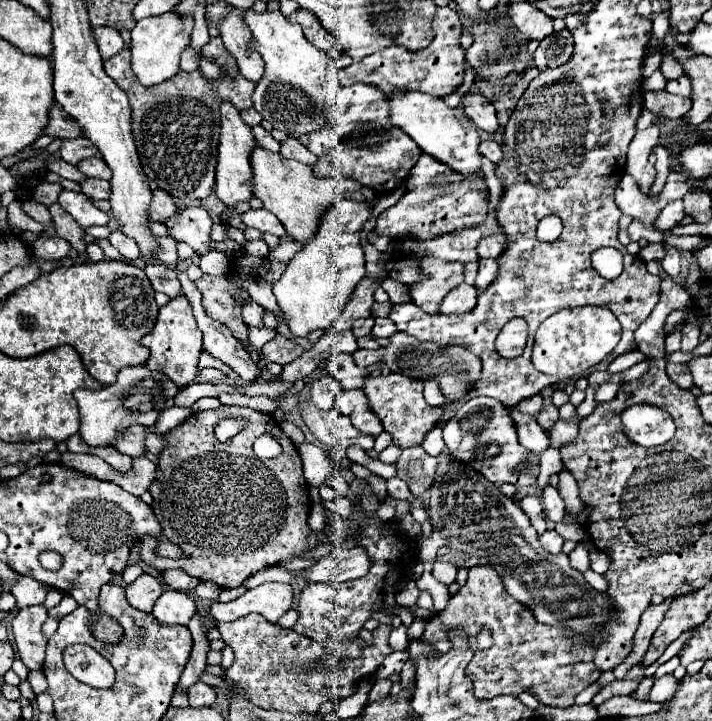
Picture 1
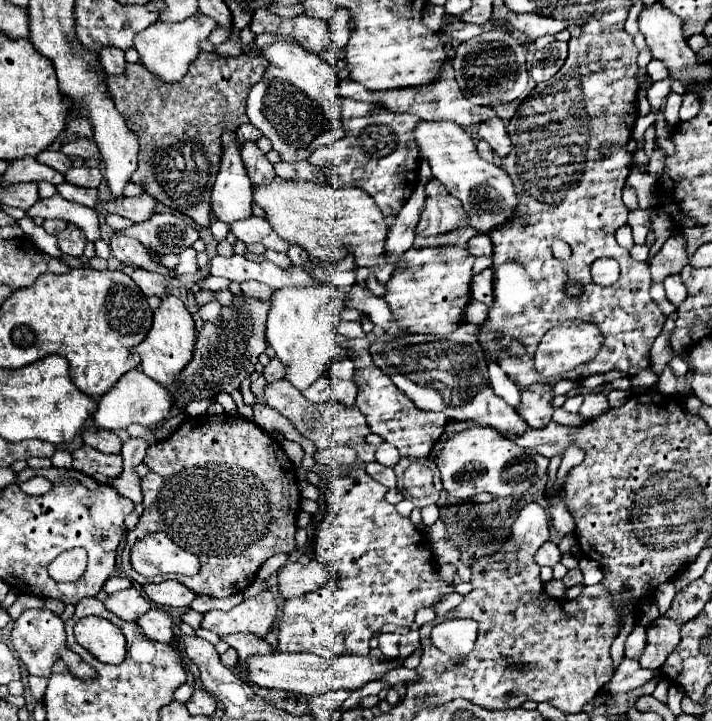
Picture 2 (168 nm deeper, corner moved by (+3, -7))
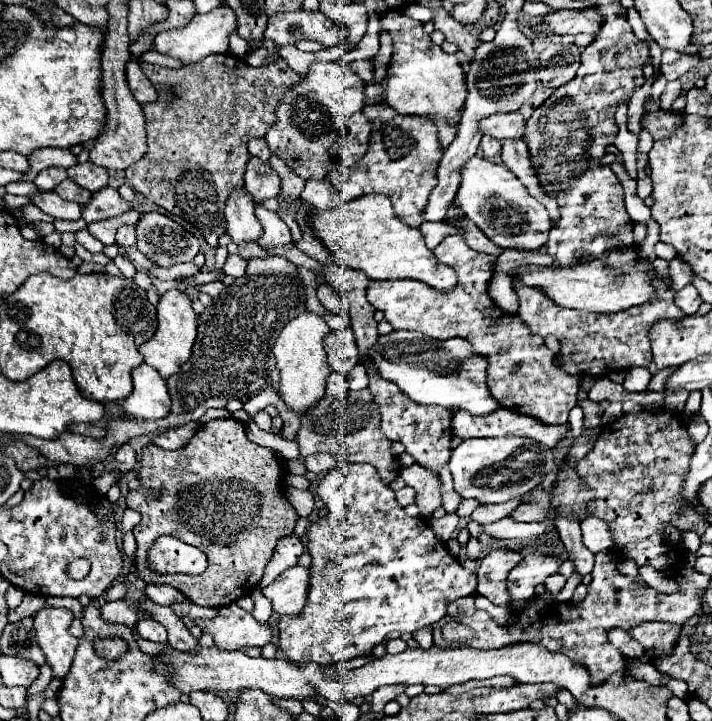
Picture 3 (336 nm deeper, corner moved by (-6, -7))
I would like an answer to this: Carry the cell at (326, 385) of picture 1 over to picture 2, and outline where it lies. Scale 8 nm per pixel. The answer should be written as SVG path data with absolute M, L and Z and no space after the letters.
M323 374L321 378L317 378L307 390L303 390L303 396L313 402L313 404L321 404L321 402L329 402L333 398L331 392L331 378L327 374Z

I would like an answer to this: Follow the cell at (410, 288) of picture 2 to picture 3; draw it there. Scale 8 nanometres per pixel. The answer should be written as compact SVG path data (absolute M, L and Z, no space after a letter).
M462 234L446 236L434 254L450 264L458 274L458 288L440 294L416 280L370 280L368 302L382 310L394 330L416 330L434 340L464 338L472 344L472 354L488 360L486 382L490 396L500 406L534 416L544 424L568 424L568 412L576 406L580 378L564 372L556 364L554 352L544 346L544 338L534 336L518 316L502 312L488 294L488 282L494 276L496 258L472 250Z

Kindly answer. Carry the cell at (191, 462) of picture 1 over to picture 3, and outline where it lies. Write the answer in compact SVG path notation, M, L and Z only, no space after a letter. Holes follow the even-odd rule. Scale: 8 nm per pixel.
M222 418L212 420L198 428L194 438L180 450L164 450L156 444L148 444L142 452L142 462L138 470L140 490L130 490L126 496L128 508L142 514L140 524L134 528L136 538L136 570L140 578L148 584L168 584L180 590L184 596L188 596L198 606L212 606L222 608L232 602L236 602L242 596L250 596L252 590L258 586L264 566L272 558L272 550L278 544L282 536L288 536L294 532L298 514L296 510L284 500L280 494L280 488L284 488L284 464L278 458L278 454L270 448L262 448L248 440L244 432L244 424L234 418ZM150 490L160 490L160 498L152 500ZM168 534L182 542L188 542L190 546L200 548L208 558L208 568L198 575L156 574L150 568L144 568L144 556L152 548L158 536Z

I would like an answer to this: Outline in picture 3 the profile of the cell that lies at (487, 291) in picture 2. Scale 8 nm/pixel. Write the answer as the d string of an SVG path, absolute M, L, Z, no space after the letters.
M496 274L492 280L490 280L490 288L488 288L490 296L494 298L494 302L504 310L504 312L510 312L510 314L516 314L518 310L518 296L514 292L514 284L512 284L512 278L506 276L506 274Z

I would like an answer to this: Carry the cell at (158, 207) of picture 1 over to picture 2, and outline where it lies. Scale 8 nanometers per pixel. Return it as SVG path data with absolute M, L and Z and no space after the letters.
M141 194L133 198L111 200L109 204L105 204L105 210L119 214L123 218L129 218L131 222L145 222L149 220L149 216L155 214L155 206L157 206L157 200L153 196Z

